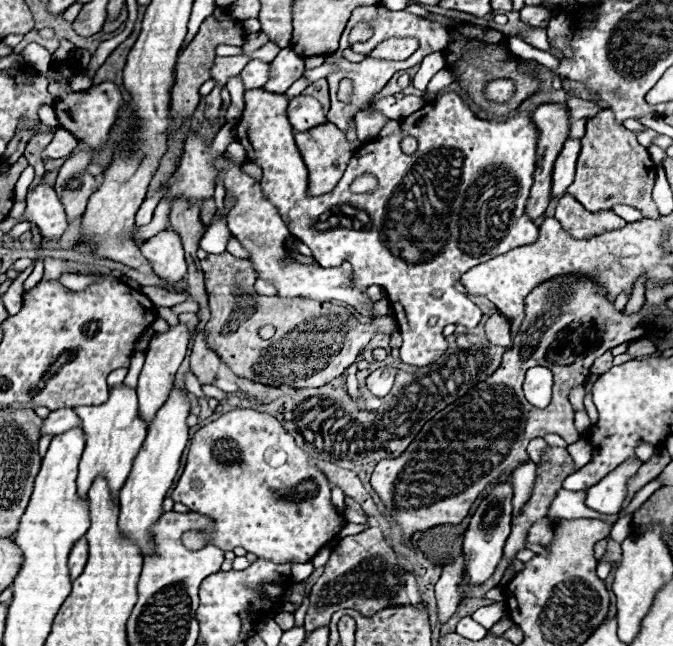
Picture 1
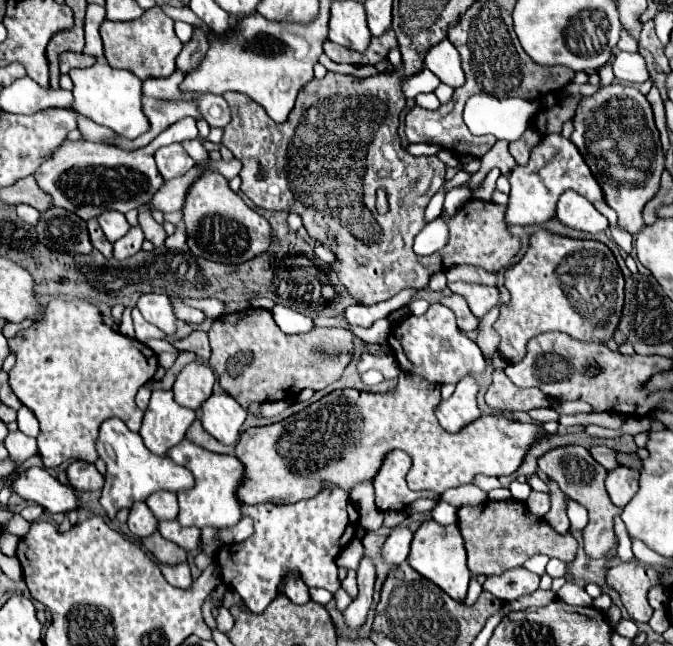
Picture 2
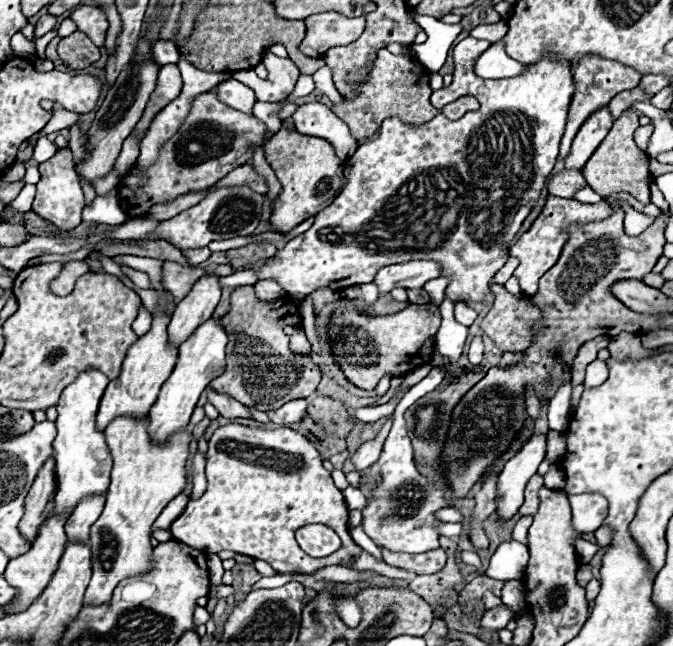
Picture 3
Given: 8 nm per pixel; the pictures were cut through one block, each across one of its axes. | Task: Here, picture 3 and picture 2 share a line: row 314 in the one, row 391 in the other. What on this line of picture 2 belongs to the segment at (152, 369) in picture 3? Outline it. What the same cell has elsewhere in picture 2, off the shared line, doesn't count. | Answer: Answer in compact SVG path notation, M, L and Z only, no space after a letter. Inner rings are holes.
M154 390L142 420L144 446L164 456L166 450L184 440L188 426L196 420L196 412L176 404L170 390Z

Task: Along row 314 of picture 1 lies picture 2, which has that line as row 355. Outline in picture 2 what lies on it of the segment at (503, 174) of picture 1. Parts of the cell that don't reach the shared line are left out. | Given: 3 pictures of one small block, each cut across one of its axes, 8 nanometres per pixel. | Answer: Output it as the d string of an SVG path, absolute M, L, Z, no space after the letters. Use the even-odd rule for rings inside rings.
M432 304L424 316L408 316L406 322L392 332L392 336L394 334L398 336L402 352L406 356L406 360L410 362L408 364L410 372L412 374L420 374L422 378L426 378L430 382L436 382L436 384L456 384L462 376L478 374L478 372L484 370L484 358L482 358L480 348L476 346L474 340L470 340L464 332L458 330L454 314L442 314L442 304Z

